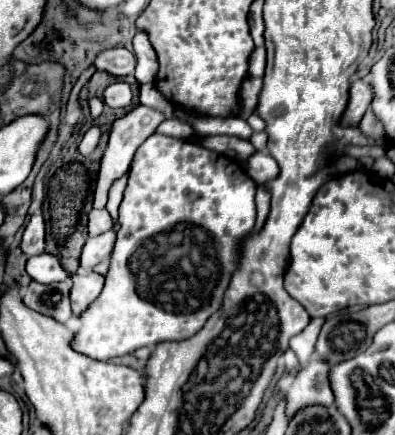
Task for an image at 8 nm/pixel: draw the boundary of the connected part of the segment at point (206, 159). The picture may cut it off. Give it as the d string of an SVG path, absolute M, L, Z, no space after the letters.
M153 133L151 137L145 139L145 143L137 149L135 157L133 157L133 165L131 165L131 173L129 173L129 183L119 207L119 229L117 229L117 241L115 241L115 249L113 249L113 257L111 257L111 267L107 273L107 281L105 287L101 291L101 295L79 315L81 319L81 327L73 337L73 349L81 351L83 355L89 355L93 359L113 359L113 357L121 357L127 353L133 353L139 347L153 347L155 343L161 341L177 341L177 339L187 339L191 335L195 335L201 325L205 325L205 321L209 319L209 315L213 315L223 301L225 289L229 285L229 279L235 271L235 263L239 257L237 245L239 239L245 237L247 233L253 231L255 227L255 191L257 191L257 183L235 163L229 161L227 157L197 147L189 141L183 139L175 139L175 137L165 137L165 135L157 135Z

